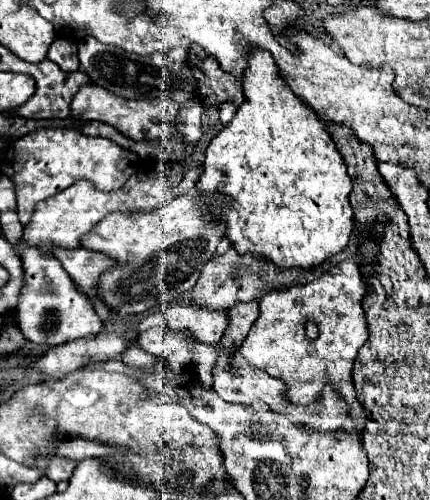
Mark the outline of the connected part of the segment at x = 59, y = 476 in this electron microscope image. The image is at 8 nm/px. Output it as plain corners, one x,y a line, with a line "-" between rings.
50,457
50,465
48,465
48,473
46,477
60,483
60,481
68,481
72,471
74,471
76,465
72,465
70,461
64,461
60,457

